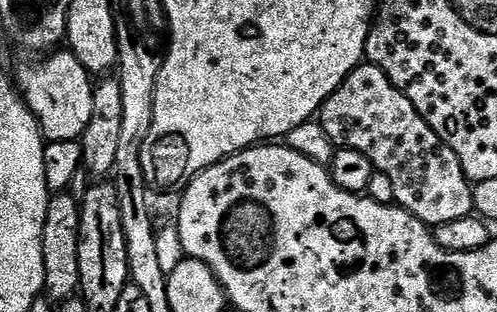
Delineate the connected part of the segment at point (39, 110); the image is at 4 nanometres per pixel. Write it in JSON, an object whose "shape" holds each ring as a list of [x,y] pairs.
{"shape":[[[69,50],[55,51],[43,60],[46,61],[36,65],[23,78],[22,84],[20,80],[20,91],[26,105],[38,119],[38,127],[42,129],[43,137],[47,141],[78,140],[92,118],[94,84],[91,73],[84,66],[80,66],[78,59]]]}

